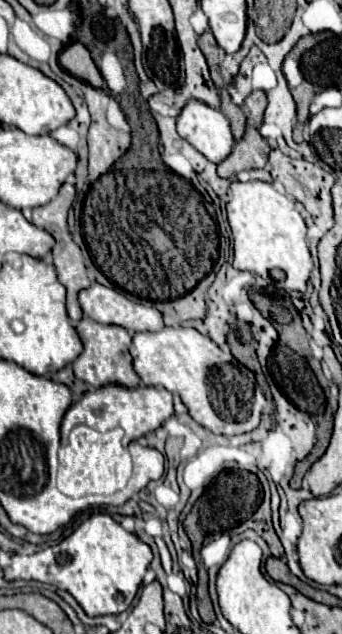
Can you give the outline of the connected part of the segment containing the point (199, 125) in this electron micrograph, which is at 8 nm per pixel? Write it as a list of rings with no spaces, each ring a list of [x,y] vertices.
[[[191,100],[179,112],[177,132],[215,164],[225,160],[235,144],[227,116],[197,100]]]

